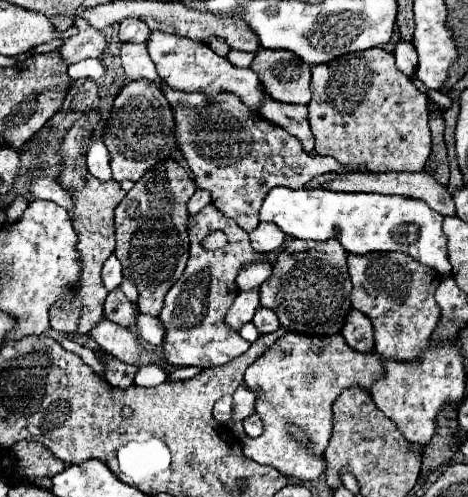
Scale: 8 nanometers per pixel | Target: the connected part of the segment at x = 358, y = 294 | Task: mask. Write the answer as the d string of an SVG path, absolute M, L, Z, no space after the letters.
M406 253L348 255L348 273L354 285L350 295L352 307L372 321L376 351L384 359L416 361L426 351L440 319L434 291L440 285L442 275L410 259Z

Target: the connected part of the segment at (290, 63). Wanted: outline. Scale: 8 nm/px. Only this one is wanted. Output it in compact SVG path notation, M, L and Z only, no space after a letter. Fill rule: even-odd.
M262 49L254 55L250 69L262 79L262 85L274 101L310 103L310 65L302 63L296 53L284 49Z

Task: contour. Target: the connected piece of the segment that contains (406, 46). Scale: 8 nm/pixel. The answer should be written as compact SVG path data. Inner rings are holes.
M400 39L400 41L396 43L394 57L396 57L396 67L398 67L404 75L412 75L412 73L416 71L418 55L416 55L416 49L414 49L412 41Z

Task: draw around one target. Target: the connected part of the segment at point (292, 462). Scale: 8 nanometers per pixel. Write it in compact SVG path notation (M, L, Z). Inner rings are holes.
M282 335L258 361L254 361L244 375L244 381L248 387L260 387L264 389L264 397L256 399L256 413L260 415L264 423L264 433L254 439L244 439L244 455L262 463L276 467L286 477L296 477L302 481L318 479L324 473L322 453L330 441L332 435L332 405L342 395L342 391L350 387L360 387L370 393L372 385L382 379L386 373L382 361L374 353L358 353L352 347L346 345L342 335L334 335L330 339L310 339L308 335ZM288 423L294 423L302 427L312 441L310 447L298 443L286 429Z

